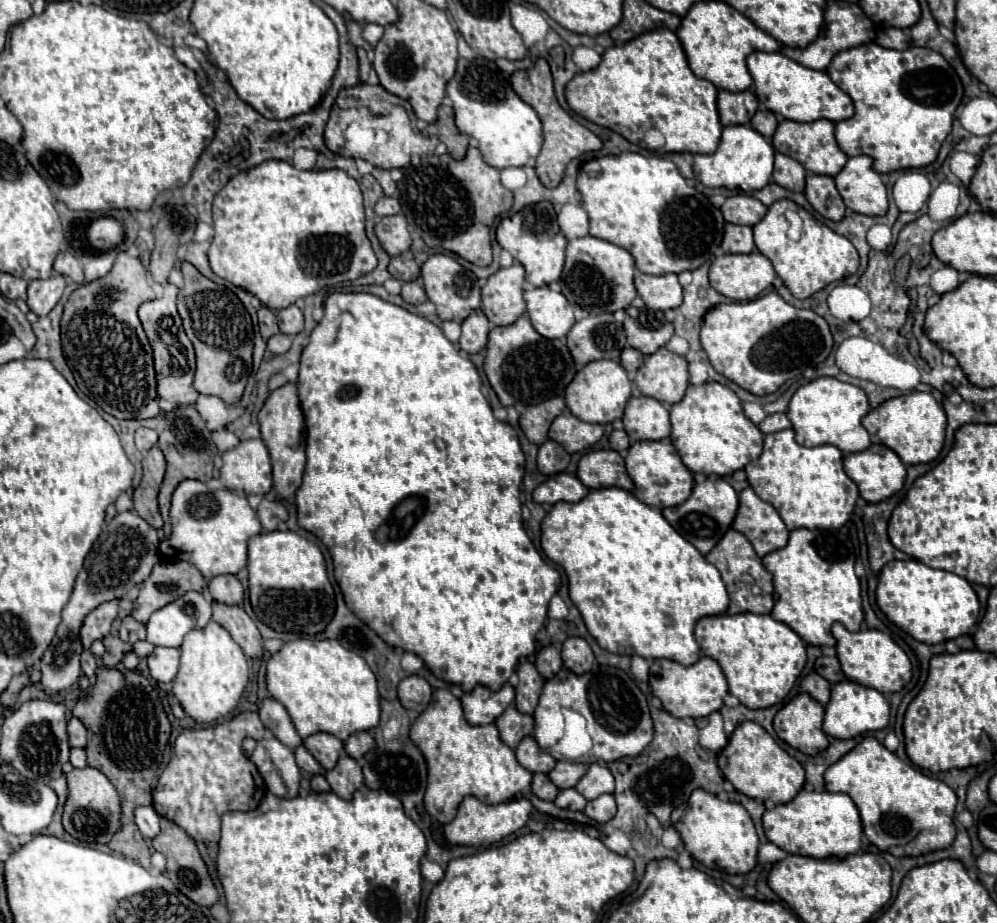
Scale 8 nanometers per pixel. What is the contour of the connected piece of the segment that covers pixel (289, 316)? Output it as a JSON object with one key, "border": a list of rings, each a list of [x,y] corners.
{"border":[[[295,304],[279,310],[277,318],[279,318],[279,330],[287,336],[295,336],[303,330],[303,312]]]}

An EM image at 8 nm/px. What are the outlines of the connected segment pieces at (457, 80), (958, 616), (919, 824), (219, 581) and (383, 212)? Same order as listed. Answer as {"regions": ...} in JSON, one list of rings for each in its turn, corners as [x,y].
{"regions":[[[[459,58],[457,72],[447,84],[447,96],[453,100],[457,128],[479,142],[479,150],[487,164],[503,170],[525,166],[531,158],[537,158],[543,144],[541,120],[537,112],[515,94],[509,76],[505,76],[495,62],[487,58]]],[[[893,560],[883,566],[877,584],[877,604],[893,624],[925,644],[939,644],[967,634],[981,612],[977,594],[965,578],[929,568],[919,560]]],[[[865,736],[851,752],[827,768],[825,788],[851,796],[859,808],[865,836],[881,852],[891,852],[897,858],[921,856],[945,850],[955,840],[955,790],[937,778],[925,776],[911,764],[905,764],[873,736]]],[[[231,574],[211,578],[209,592],[211,592],[211,598],[219,604],[235,604],[235,606],[243,604],[243,586]]],[[[381,198],[375,206],[375,214],[377,216],[393,216],[393,214],[399,214],[401,212],[401,204],[397,198]]]]}

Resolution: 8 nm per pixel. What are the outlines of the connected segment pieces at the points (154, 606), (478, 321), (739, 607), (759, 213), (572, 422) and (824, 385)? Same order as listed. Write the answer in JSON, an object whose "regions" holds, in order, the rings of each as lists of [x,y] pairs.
{"regions":[[[[157,562],[151,576],[143,582],[139,590],[139,598],[135,600],[135,608],[131,616],[147,624],[149,616],[177,600],[185,592],[203,592],[207,588],[207,580],[203,574],[189,562]]],[[[481,310],[471,312],[465,320],[463,320],[463,334],[459,340],[459,348],[467,354],[477,354],[487,346],[489,340],[489,320],[487,316],[483,316]]],[[[731,528],[705,558],[713,566],[719,568],[723,582],[727,586],[729,600],[731,600],[727,614],[739,614],[739,612],[769,614],[773,610],[773,580],[771,580],[771,574],[763,568],[761,558],[755,554],[751,542],[741,532]]],[[[739,194],[739,196],[729,196],[725,200],[725,204],[721,206],[721,212],[723,212],[725,220],[731,224],[755,226],[765,216],[767,206],[761,204],[757,198],[751,198],[747,194]]],[[[563,410],[549,428],[549,438],[559,442],[569,454],[597,444],[601,436],[603,436],[603,428],[599,424],[581,422],[569,410]]],[[[817,378],[805,386],[801,386],[787,408],[787,416],[795,430],[795,440],[801,446],[837,446],[843,454],[863,452],[863,448],[871,446],[871,436],[863,428],[861,420],[869,412],[867,394],[853,384],[845,384],[837,378]]]]}

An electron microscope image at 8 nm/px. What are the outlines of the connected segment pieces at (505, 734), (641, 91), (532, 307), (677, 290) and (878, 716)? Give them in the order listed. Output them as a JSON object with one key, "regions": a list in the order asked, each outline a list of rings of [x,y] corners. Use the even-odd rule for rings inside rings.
{"regions":[[[[509,706],[497,720],[495,720],[501,740],[509,746],[509,748],[517,748],[517,744],[529,736],[533,732],[533,716],[521,714],[515,706]]],[[[659,28],[659,30],[653,30],[653,32],[645,32],[645,34],[641,34],[641,36],[633,38],[633,40],[629,40],[629,42],[625,42],[623,46],[611,46],[611,48],[607,48],[605,54],[603,54],[603,60],[601,60],[601,64],[599,64],[597,68],[589,70],[589,72],[581,72],[579,76],[575,76],[575,80],[571,80],[571,82],[567,84],[565,98],[567,98],[569,108],[571,108],[575,114],[579,114],[579,116],[583,116],[583,118],[587,118],[589,122],[595,122],[595,124],[599,124],[599,126],[611,128],[613,132],[621,134],[623,138],[627,138],[627,140],[633,142],[633,144],[641,144],[643,148],[647,148],[645,142],[643,142],[643,136],[645,136],[645,132],[651,130],[651,128],[657,128],[657,130],[665,136],[665,146],[661,148],[661,152],[711,154],[711,152],[715,152],[715,148],[719,146],[719,140],[721,140],[721,130],[723,130],[723,126],[721,126],[721,122],[719,122],[719,112],[717,112],[717,88],[715,88],[709,80],[697,78],[697,76],[691,72],[691,68],[689,68],[689,64],[687,64],[687,58],[685,58],[685,52],[683,52],[683,48],[681,48],[681,44],[679,44],[677,34],[671,32],[671,30],[667,30],[667,28]]],[[[547,286],[533,288],[525,292],[525,302],[531,324],[543,338],[565,338],[575,324],[573,306],[561,292],[555,292]]],[[[637,274],[635,286],[639,296],[651,310],[679,308],[679,304],[683,302],[683,290],[675,274],[663,274],[663,276]]],[[[843,680],[843,682],[837,682],[831,690],[831,700],[825,706],[823,730],[829,736],[841,738],[841,740],[857,738],[857,736],[863,736],[867,732],[883,730],[889,722],[889,712],[891,712],[889,702],[881,692],[877,692],[873,688],[865,688],[865,686],[851,682],[851,680]]]]}

